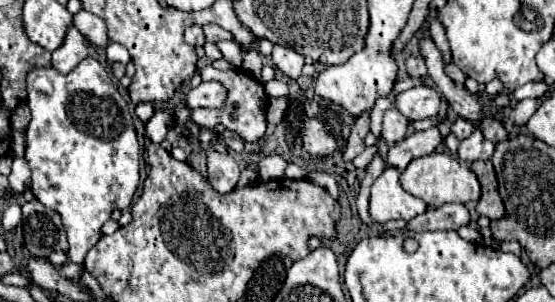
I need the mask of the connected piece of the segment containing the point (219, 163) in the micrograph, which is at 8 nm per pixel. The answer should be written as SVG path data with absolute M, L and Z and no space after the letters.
M207 147L207 173L209 183L219 193L229 193L235 189L241 169L229 153L217 153Z

